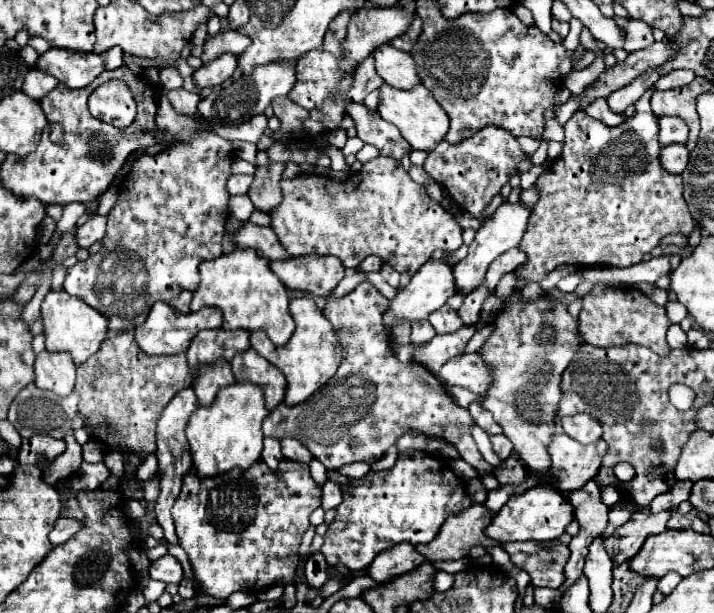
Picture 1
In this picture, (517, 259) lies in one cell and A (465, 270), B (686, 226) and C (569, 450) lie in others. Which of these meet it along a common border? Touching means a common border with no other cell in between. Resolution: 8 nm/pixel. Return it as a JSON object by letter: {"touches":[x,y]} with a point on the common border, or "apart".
{"A":{"touches":[495,258]},"B":{"touches":[525,261]},"C":"apart"}

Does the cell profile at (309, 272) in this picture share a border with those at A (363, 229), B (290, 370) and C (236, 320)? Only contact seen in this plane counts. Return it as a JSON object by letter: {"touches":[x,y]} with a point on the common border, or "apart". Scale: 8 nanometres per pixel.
{"A":{"touches":[322,255]},"B":{"touches":[308,295]},"C":{"touches":[278,277]}}

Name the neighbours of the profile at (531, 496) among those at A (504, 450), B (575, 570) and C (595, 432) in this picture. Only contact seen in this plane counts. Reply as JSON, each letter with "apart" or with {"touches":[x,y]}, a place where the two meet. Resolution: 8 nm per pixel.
{"A":"apart","B":{"touches":[571,504]},"C":"apart"}

